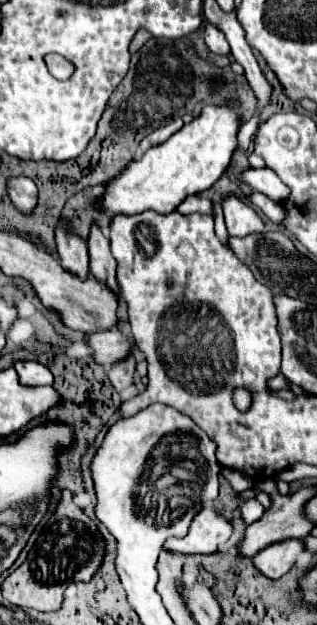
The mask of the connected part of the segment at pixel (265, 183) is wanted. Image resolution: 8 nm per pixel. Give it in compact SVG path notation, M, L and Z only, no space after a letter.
M250 169L242 173L242 181L250 185L254 191L262 191L270 199L286 201L290 197L290 189L280 181L280 177L272 169Z

